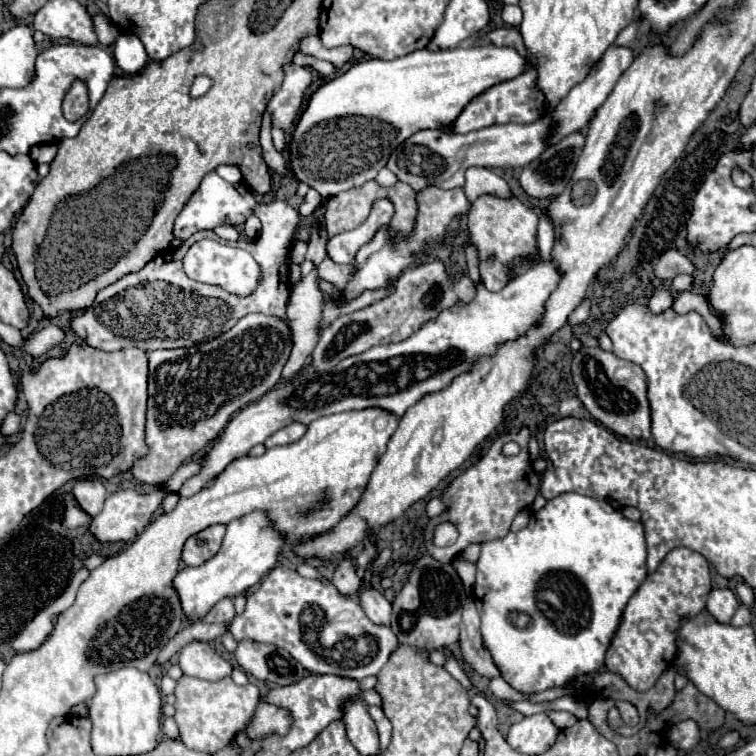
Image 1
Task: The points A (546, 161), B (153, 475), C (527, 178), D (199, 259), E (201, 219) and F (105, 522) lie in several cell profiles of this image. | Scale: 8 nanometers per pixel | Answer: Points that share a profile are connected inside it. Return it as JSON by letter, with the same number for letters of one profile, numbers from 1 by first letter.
{"A":1,"B":2,"C":1,"D":3,"E":4,"F":5}

